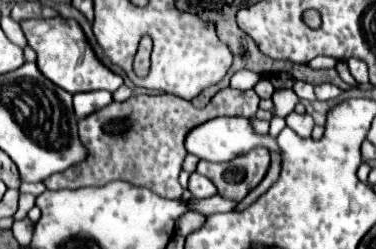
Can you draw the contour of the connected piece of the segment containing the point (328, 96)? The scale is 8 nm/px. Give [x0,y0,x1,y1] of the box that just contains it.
[315,84,341,100]

